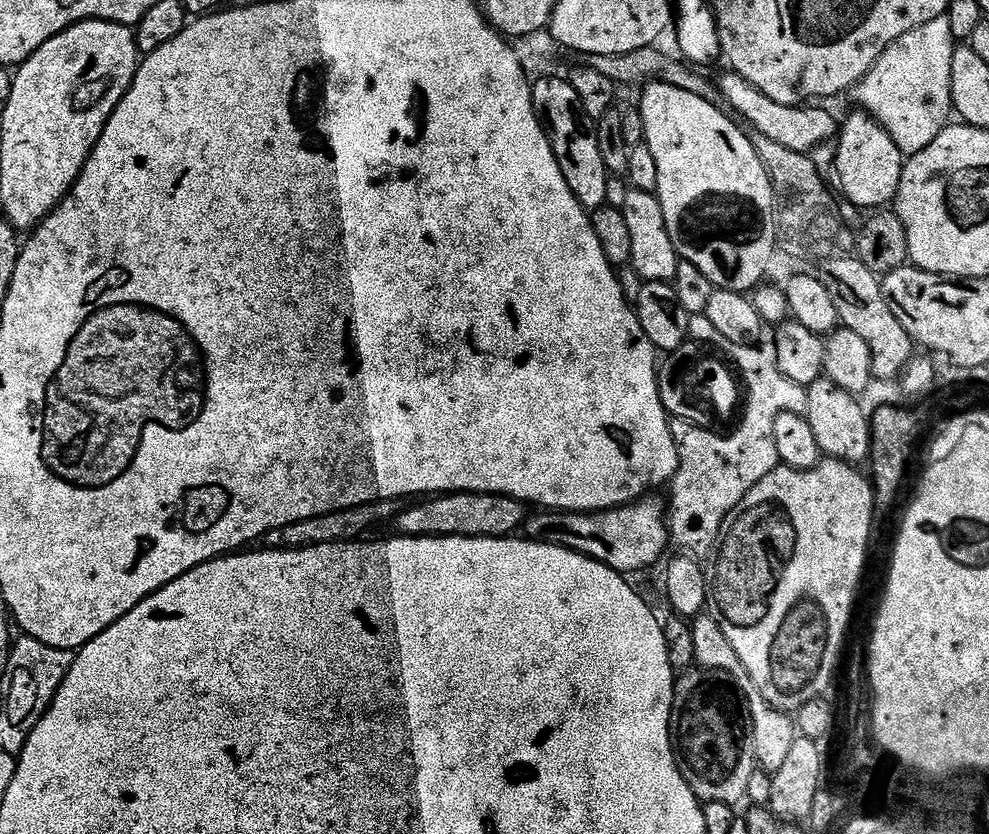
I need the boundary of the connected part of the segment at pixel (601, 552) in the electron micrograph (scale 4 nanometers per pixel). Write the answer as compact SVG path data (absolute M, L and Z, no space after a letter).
M645 494L630 504L621 504L618 508L609 508L607 512L561 512L559 510L540 510L537 516L529 515L524 521L523 535L530 540L539 540L546 544L558 544L569 548L572 552L581 552L604 564L607 568L613 568L615 572L629 574L639 568L648 568L664 552L664 547L669 547L668 522L666 519L666 504L659 500L656 494Z

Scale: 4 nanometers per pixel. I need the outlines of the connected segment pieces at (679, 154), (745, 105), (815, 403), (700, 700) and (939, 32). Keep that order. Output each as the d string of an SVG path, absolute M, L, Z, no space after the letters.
M652 82L641 92L644 93L640 96L638 109L642 116L642 122L645 124L643 143L647 144L650 154L654 154L654 163L658 165L658 186L655 193L662 206L662 214L666 214L666 230L670 230L670 242L674 242L674 250L680 255L681 260L698 266L698 270L702 270L702 274L706 274L706 278L710 278L713 289L725 288L745 294L751 293L763 281L760 279L767 274L768 267L772 264L772 255L777 255L778 252L776 191L772 185L772 179L768 177L766 166L762 166L762 158L758 158L758 150L754 150L751 135L723 107L698 98L698 94L686 94L686 90L678 90L678 86Z
M728 70L725 73L725 76L718 80L723 103L752 132L770 138L770 142L778 142L778 146L786 146L786 150L805 154L811 154L816 149L823 149L827 145L827 140L832 142L837 139L838 120L835 120L824 109L824 106L782 106L778 102L774 102L774 98L766 98L766 94L762 94L762 90L750 86L750 82L746 82L737 72Z
M821 378L807 385L806 410L804 415L814 430L821 453L833 460L845 460L847 464L860 466L872 455L872 425L869 413L859 404L853 393L842 390L834 381Z
M693 666L688 671L679 673L675 682L672 717L668 729L672 735L672 753L676 756L676 765L682 778L686 778L696 799L704 804L726 802L733 806L739 805L739 800L743 801L748 795L750 774L758 770L748 701L740 695L731 678L719 668Z
M947 15L934 18L934 22L926 22L926 26L918 26L918 30L910 30L910 34L902 34L902 38L889 44L876 65L860 79L854 89L854 97L856 96L857 102L861 104L857 105L884 127L886 134L894 138L898 150L903 152L905 157L926 150L926 146L930 146L930 142L934 142L934 138L938 138L938 134L942 134L942 130L950 123L954 112L950 70L957 47L958 42L950 30Z

